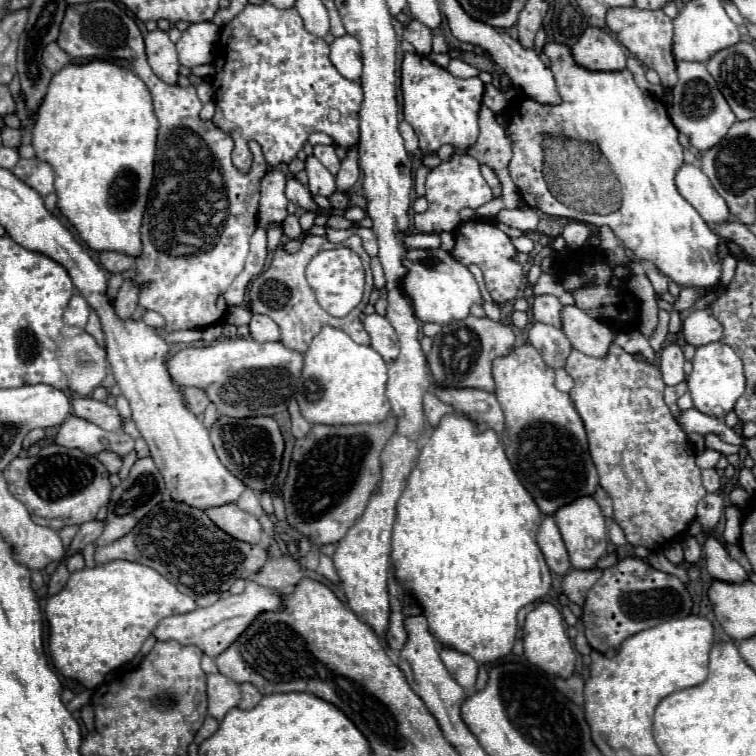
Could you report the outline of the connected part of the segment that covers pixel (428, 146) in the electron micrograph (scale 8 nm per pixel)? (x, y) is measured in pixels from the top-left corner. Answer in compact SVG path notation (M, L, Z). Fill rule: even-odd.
M405 54L401 64L401 90L403 90L403 116L413 126L419 148L425 154L437 152L449 144L457 150L465 150L475 144L479 136L477 114L485 84L479 78L455 78L445 68L433 64L429 58L419 54Z

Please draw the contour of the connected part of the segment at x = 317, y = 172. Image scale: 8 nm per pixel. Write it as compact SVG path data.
M309 156L307 158L305 172L309 176L309 190L313 194L321 194L321 196L327 196L329 198L337 190L335 176L315 156Z

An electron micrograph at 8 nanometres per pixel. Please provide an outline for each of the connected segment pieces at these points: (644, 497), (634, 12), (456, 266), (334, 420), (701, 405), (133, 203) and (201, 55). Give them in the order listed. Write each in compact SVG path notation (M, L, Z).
M613 344L605 358L591 358L579 350L573 350L565 370L575 380L569 396L585 422L589 450L597 466L599 484L613 500L613 519L623 528L627 542L631 546L645 546L655 550L665 546L665 542L683 536L681 532L687 530L687 526L695 520L697 502L707 492L701 484L701 470L695 464L691 442L663 402L665 384L659 368L633 354L627 354L623 348Z
M611 8L607 12L607 28L619 42L647 68L653 68L661 76L663 88L673 88L677 84L675 58L673 58L673 20L663 14L663 10L641 10L641 8Z
M411 250L403 262L407 266L407 276L403 280L403 290L411 298L415 316L421 322L435 322L447 326L455 320L463 320L469 316L473 304L483 304L479 284L475 276L457 262L449 252L437 250Z
M325 326L305 352L305 366L295 398L309 424L379 424L391 412L385 386L385 360L371 346L355 344L343 330Z
M711 342L699 346L693 358L693 372L687 376L687 388L693 398L693 406L719 420L725 418L727 412L733 410L737 398L745 392L745 376L743 376L743 362L735 354L735 350L723 342Z
M91 60L87 64L67 64L53 76L45 102L37 112L31 144L37 158L53 168L51 193L57 194L59 212L75 226L79 238L91 250L127 252L131 258L141 254L139 230L153 180L157 126L147 86L127 68L103 60Z
M215 22L189 24L189 28L183 32L183 36L177 42L179 64L187 68L193 68L199 64L211 64L217 34L219 34L219 28Z

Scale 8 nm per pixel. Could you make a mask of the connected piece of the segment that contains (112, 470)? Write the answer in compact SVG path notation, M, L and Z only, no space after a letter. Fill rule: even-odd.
M101 452L97 456L97 460L107 468L109 474L117 474L119 468L121 468L121 464L123 464L123 460L117 454L113 454L113 452Z

